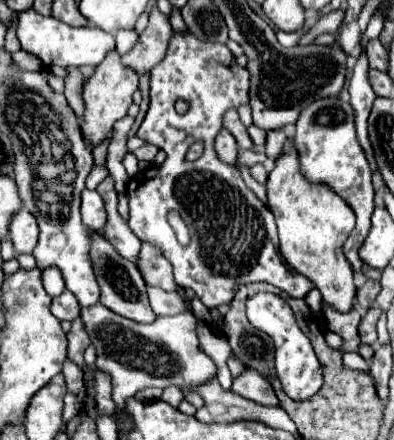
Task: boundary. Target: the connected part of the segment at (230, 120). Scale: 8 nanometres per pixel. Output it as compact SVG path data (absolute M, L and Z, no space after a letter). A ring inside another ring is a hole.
M231 108L231 110L225 112L225 116L223 116L223 126L235 136L239 148L249 148L249 150L255 148L253 142L251 142L251 138L249 138L249 134L247 134L247 128L245 128L245 126L241 124L241 120L239 120L237 110Z

